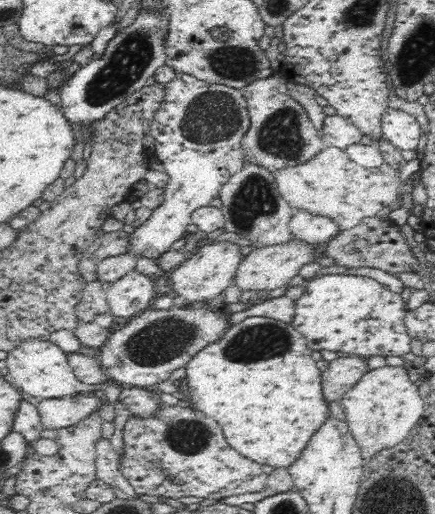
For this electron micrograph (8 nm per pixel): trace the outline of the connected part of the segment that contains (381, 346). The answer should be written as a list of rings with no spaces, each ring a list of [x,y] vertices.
[[[328,274],[306,281],[302,297],[295,301],[295,314],[291,324],[296,331],[302,333],[310,345],[310,349],[328,349],[328,351],[344,351],[358,356],[382,355],[382,357],[402,357],[411,352],[412,340],[405,315],[408,313],[407,304],[402,300],[400,292],[392,291],[387,285],[371,277],[359,275]]]

